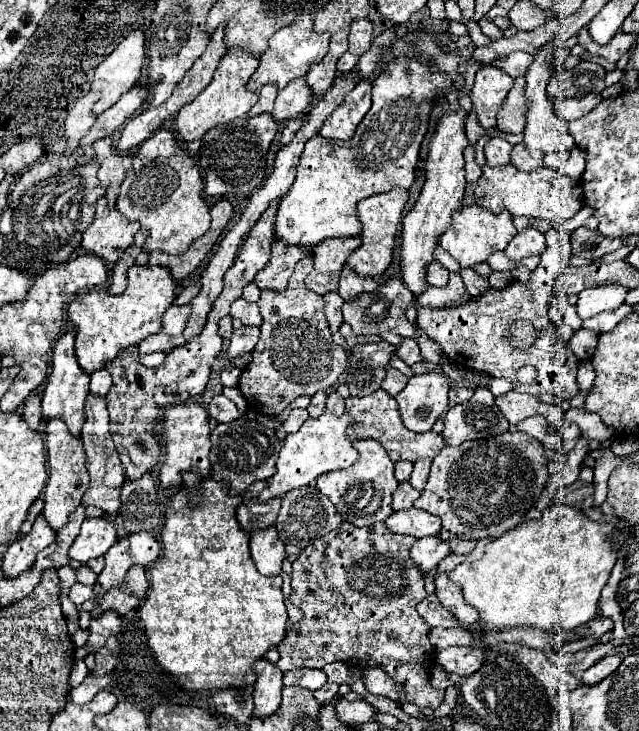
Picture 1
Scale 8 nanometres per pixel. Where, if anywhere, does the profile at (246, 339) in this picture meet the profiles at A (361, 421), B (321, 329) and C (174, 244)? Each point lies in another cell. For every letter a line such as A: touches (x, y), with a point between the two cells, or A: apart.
A: apart
B: touches (258, 339)
C: apart

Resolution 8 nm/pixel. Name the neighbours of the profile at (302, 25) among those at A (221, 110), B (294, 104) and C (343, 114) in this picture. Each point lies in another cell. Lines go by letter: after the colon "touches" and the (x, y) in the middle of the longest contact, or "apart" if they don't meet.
A: touches (250, 78)
B: touches (291, 81)
C: apart

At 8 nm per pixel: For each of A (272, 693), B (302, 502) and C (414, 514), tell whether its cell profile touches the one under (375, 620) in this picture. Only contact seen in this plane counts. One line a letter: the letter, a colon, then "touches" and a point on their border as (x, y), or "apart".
A: touches (279, 667)
B: touches (322, 536)
C: touches (398, 533)

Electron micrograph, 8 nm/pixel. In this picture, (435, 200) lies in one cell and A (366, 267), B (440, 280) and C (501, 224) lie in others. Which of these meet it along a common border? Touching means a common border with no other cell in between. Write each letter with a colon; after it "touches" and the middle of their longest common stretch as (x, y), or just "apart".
A: touches (400, 226)
B: touches (425, 272)
C: touches (450, 224)

